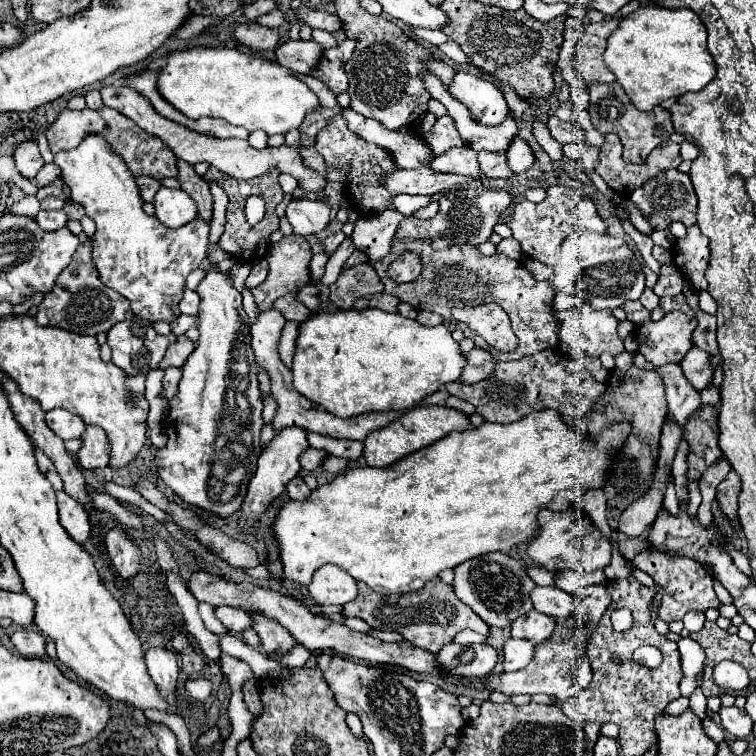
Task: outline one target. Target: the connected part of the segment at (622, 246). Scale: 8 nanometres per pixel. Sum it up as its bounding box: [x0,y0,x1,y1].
[552,235,642,309]

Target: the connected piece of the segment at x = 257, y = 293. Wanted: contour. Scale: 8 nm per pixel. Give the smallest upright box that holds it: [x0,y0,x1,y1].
[252,235,312,313]

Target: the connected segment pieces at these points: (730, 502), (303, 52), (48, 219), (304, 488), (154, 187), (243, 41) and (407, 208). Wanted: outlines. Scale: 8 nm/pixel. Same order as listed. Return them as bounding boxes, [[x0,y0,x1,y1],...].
[[718,469,740,527],[276,41,324,75],[36,211,68,231],[286,477,310,499],[136,177,160,201],[234,21,278,51],[392,195,432,215]]

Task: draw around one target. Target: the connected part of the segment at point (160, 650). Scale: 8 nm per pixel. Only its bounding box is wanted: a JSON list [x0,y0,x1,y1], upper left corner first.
[146,647,180,701]

